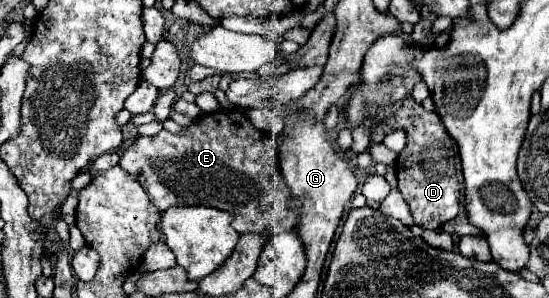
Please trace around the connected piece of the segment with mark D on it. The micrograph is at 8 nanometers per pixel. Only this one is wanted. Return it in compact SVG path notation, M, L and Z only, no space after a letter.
M412 97L404 99L400 109L378 123L378 129L374 133L376 141L380 141L388 131L392 129L404 129L408 135L406 147L410 149L406 165L406 147L396 159L396 177L398 177L398 189L404 195L410 213L414 217L414 223L424 229L438 229L440 225L454 221L454 217L460 211L460 187L456 179L456 145L452 137L446 133L438 113L428 113L420 103L416 103Z

